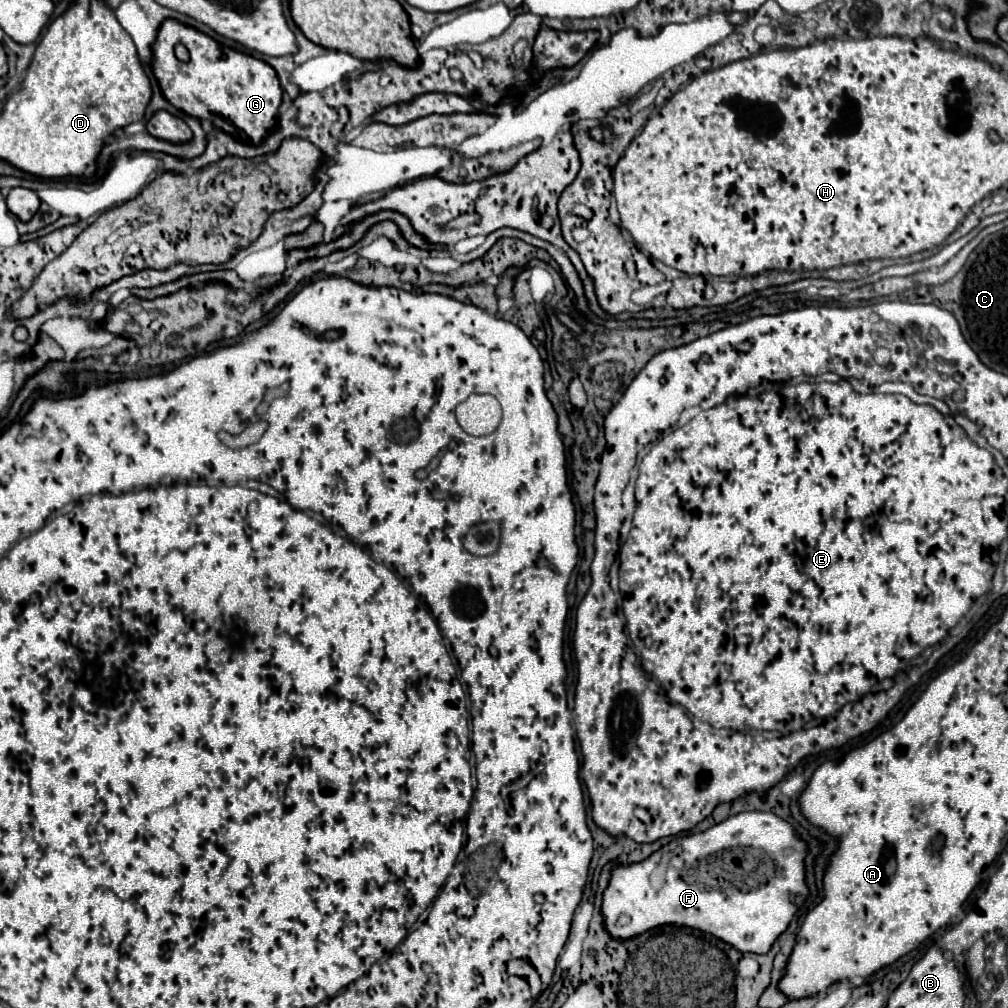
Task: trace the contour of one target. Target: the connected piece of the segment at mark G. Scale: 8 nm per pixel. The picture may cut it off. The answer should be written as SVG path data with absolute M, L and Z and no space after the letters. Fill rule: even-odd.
M166 19L158 31L156 41L152 43L150 65L162 95L176 109L188 113L190 117L212 121L214 127L230 133L242 143L258 145L276 123L278 107L282 101L282 87L276 71L252 55L230 47L222 49L216 39L194 27L182 25L176 19ZM176 43L184 43L188 47L188 63L176 59Z

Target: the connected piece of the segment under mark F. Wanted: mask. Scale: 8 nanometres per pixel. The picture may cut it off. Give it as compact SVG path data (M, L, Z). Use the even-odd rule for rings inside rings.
M744 811L732 815L702 833L684 835L670 841L640 863L618 863L610 871L610 881L602 895L604 929L612 939L626 941L648 929L654 929L656 925L678 925L720 937L724 943L742 953L766 953L776 937L788 927L798 909L790 895L808 893L804 883L804 855L806 843L800 841L794 829L774 813ZM662 865L664 871L656 885L654 871L660 871Z

